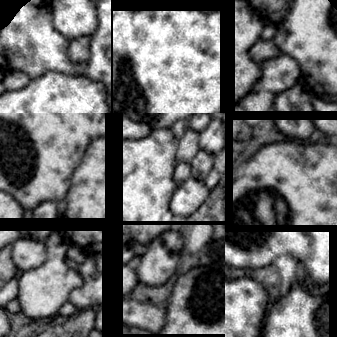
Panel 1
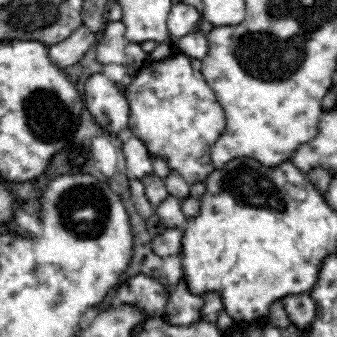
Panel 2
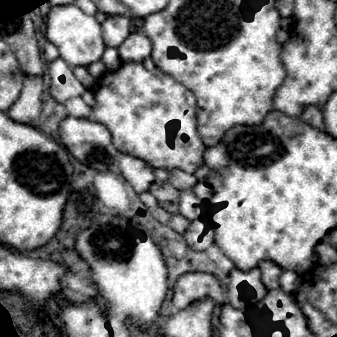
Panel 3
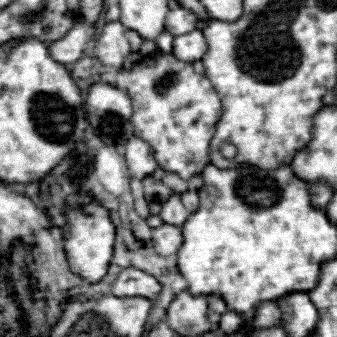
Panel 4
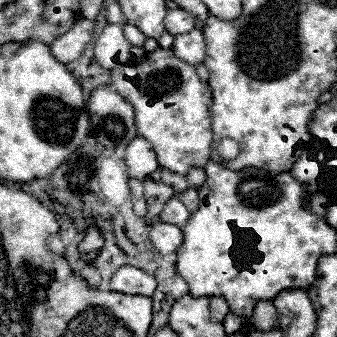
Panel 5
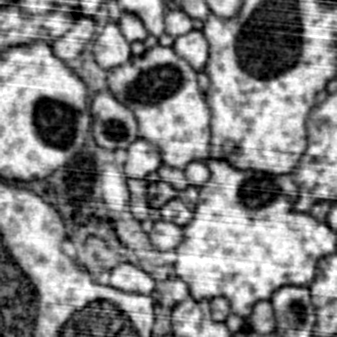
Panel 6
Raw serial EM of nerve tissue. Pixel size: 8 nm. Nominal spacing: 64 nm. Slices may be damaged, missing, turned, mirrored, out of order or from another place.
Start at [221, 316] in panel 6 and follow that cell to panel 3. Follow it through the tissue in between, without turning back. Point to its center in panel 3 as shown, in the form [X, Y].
[271, 272]

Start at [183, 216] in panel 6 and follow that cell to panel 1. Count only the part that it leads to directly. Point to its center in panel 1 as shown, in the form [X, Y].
[212, 138]

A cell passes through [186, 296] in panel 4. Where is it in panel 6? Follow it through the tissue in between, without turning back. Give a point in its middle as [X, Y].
[192, 320]

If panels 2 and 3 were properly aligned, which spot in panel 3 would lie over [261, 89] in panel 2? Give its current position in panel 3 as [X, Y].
[217, 56]

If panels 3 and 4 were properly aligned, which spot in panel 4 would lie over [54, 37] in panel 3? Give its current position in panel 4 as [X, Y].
[123, 0]

